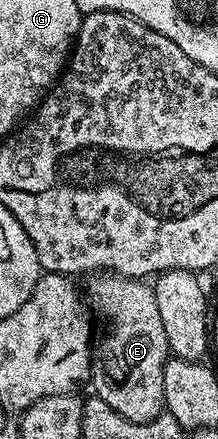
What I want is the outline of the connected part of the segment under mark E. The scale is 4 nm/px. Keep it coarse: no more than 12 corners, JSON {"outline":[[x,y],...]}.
{"outline":[[110,272],[86,282],[115,331],[89,386],[113,412],[165,410],[169,357],[154,289]]}

